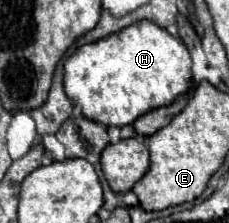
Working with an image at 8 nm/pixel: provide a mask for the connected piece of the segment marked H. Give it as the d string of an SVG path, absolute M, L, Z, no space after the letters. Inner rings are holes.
M140 21L136 25L122 29L122 33L114 33L110 37L104 37L102 41L84 45L76 49L76 53L64 63L66 95L74 105L82 107L86 119L98 121L106 127L132 125L140 115L156 107L172 105L180 95L186 95L190 89L192 89L192 57L186 45L152 21Z

